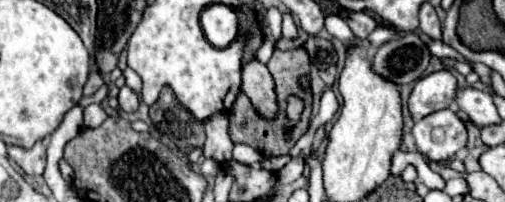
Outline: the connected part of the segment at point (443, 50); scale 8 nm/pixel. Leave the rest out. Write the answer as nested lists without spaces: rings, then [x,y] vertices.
[[[429,41],[427,43],[427,49],[435,55],[435,57],[451,57],[451,59],[459,59],[459,61],[465,61],[455,49],[447,47],[445,43],[435,43],[435,41]]]

